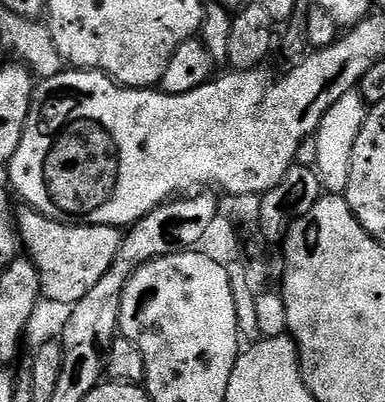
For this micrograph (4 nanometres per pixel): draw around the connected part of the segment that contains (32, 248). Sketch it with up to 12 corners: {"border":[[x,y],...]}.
{"border":[[29,208],[16,221],[42,298],[65,308],[108,272],[124,237]]}

